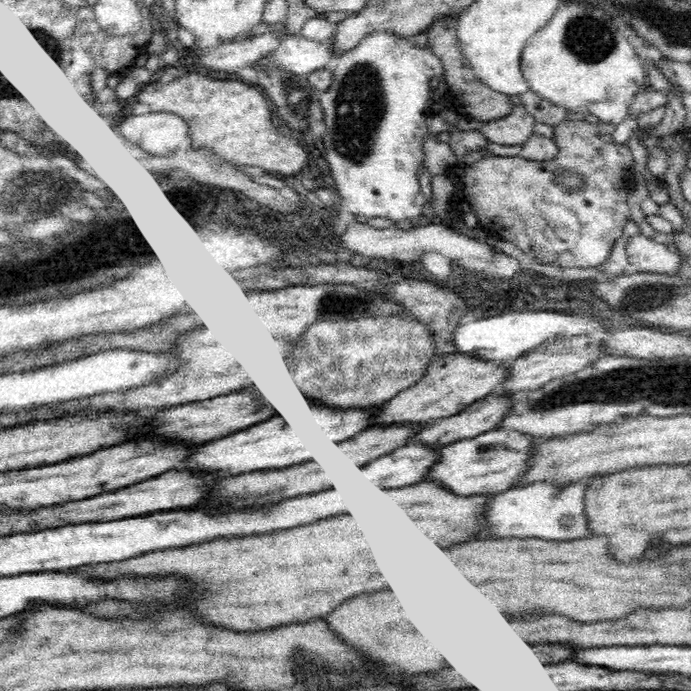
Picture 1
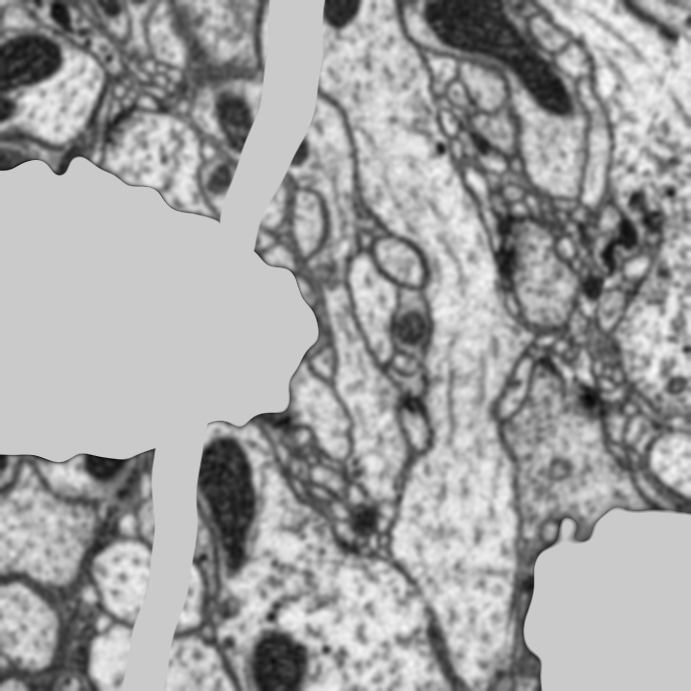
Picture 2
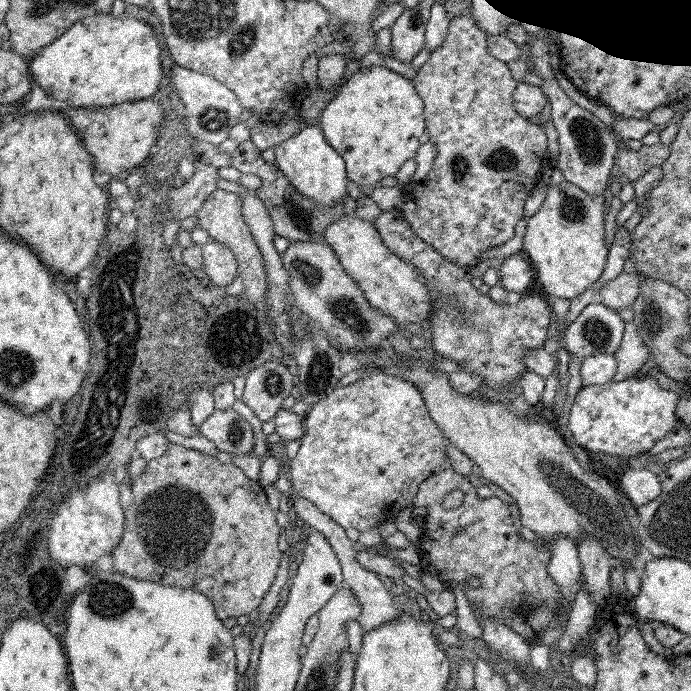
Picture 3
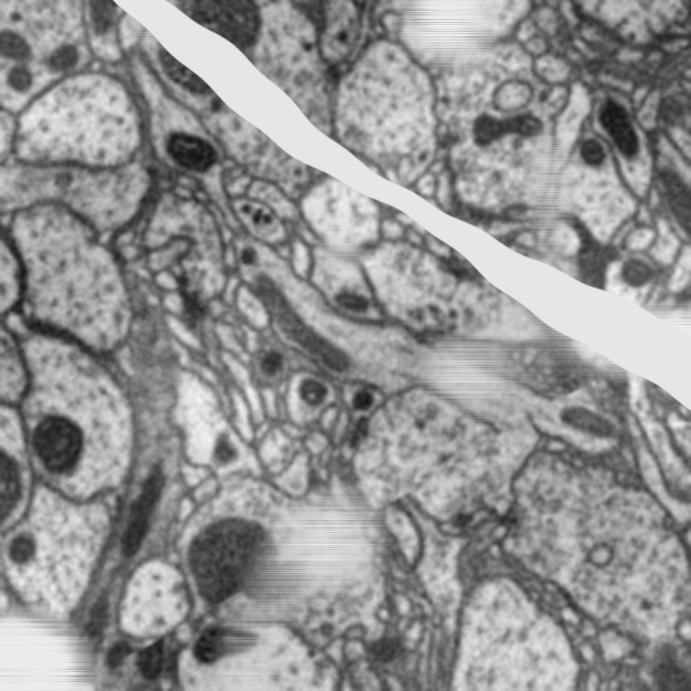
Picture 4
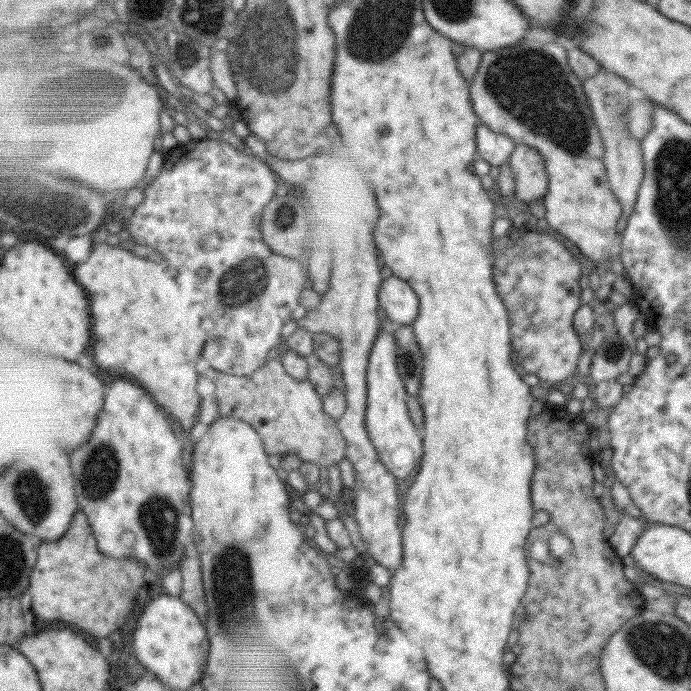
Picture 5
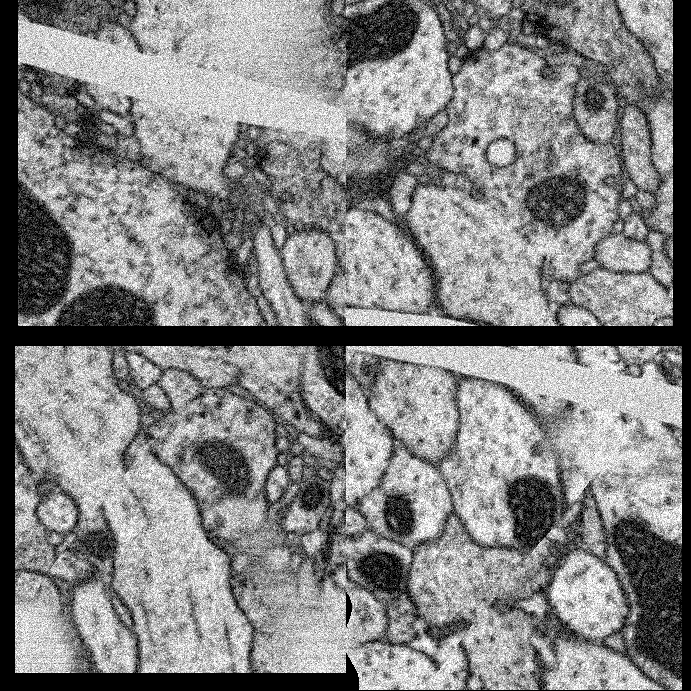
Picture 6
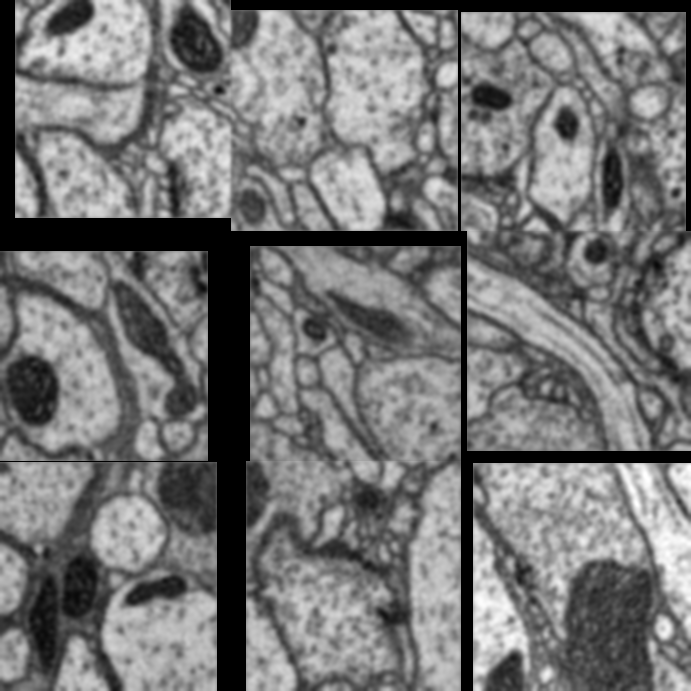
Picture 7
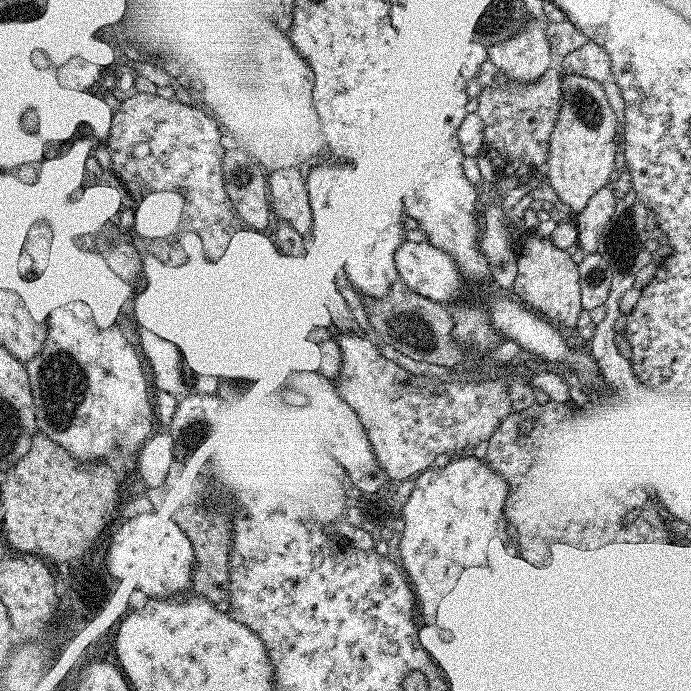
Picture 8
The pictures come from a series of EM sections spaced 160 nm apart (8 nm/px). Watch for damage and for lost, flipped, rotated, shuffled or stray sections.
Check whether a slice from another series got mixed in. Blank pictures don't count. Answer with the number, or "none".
1

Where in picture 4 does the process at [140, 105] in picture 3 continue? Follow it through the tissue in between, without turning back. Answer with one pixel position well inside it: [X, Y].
[112, 203]

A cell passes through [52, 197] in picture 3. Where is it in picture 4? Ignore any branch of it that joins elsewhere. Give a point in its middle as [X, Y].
[78, 288]

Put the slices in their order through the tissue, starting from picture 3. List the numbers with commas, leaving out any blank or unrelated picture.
3, 4, 7, 8, 2, 5, 6

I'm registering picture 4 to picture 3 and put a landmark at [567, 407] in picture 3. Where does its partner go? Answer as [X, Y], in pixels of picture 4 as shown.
[632, 380]

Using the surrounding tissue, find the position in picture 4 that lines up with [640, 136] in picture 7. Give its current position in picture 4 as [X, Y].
[662, 148]

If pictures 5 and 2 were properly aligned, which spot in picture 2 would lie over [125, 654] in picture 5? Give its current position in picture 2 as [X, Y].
[92, 619]

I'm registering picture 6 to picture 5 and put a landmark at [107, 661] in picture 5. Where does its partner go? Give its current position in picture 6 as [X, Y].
[517, 605]

